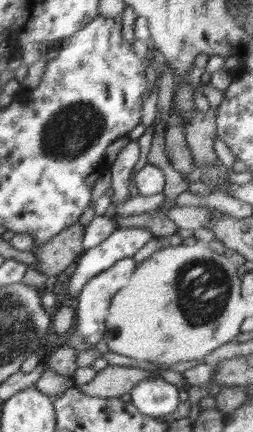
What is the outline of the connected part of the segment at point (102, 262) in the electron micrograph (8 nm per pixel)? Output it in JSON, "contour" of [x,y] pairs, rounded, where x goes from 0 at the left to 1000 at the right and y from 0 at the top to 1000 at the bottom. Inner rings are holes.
{"contour":[[[466,525],[395,567],[344,576],[308,595],[300,625],[285,632],[269,674],[308,688],[360,641],[383,639],[494,595],[526,590],[609,549],[557,525]]]}

